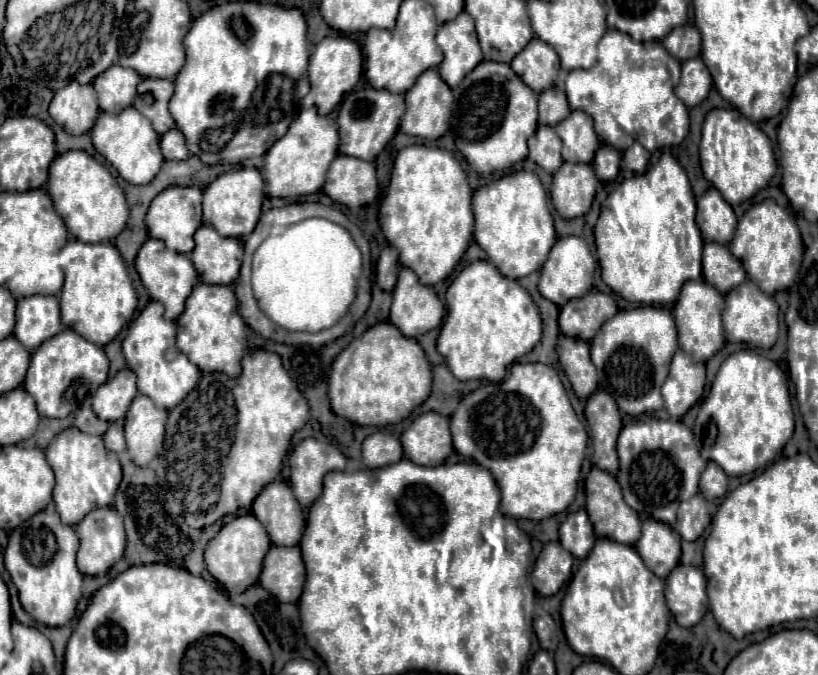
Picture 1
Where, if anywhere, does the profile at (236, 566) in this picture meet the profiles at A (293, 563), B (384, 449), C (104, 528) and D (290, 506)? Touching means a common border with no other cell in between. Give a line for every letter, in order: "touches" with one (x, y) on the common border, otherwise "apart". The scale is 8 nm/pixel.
A: touches (266, 553)
B: apart
C: apart
D: touches (262, 526)

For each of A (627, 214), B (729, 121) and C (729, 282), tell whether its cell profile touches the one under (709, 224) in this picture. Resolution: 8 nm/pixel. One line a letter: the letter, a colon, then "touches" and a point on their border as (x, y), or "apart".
A: touches (696, 221)
B: touches (721, 196)
C: touches (717, 242)

